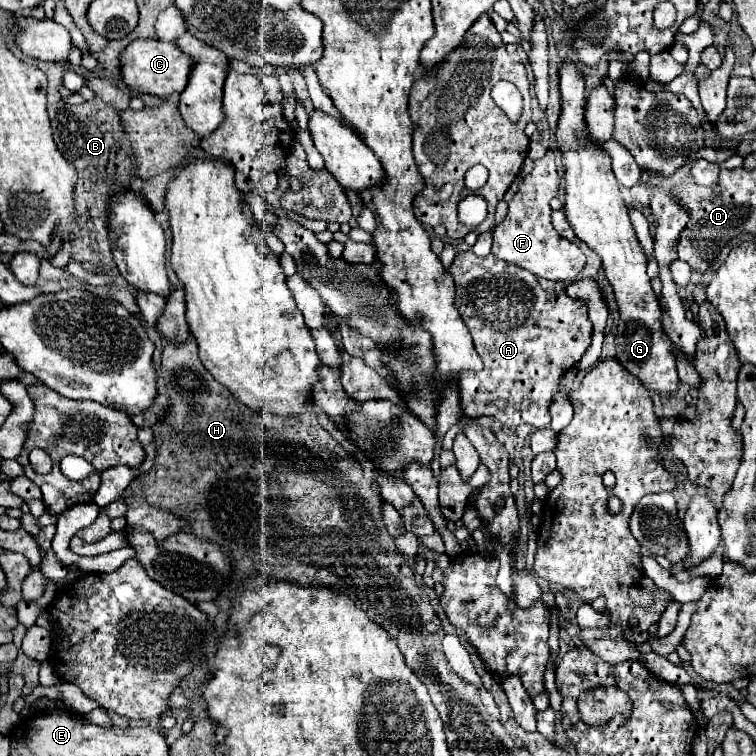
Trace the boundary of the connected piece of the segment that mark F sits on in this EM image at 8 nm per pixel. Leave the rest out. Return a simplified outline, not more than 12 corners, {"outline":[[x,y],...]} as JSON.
{"outline":[[554,152],[534,162],[494,228],[492,254],[548,280],[586,256],[550,222]]}

